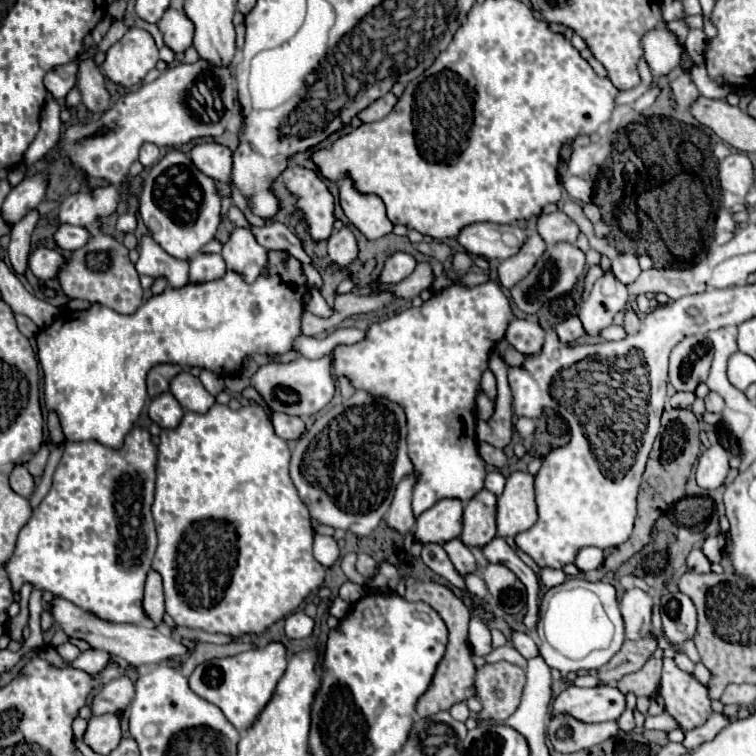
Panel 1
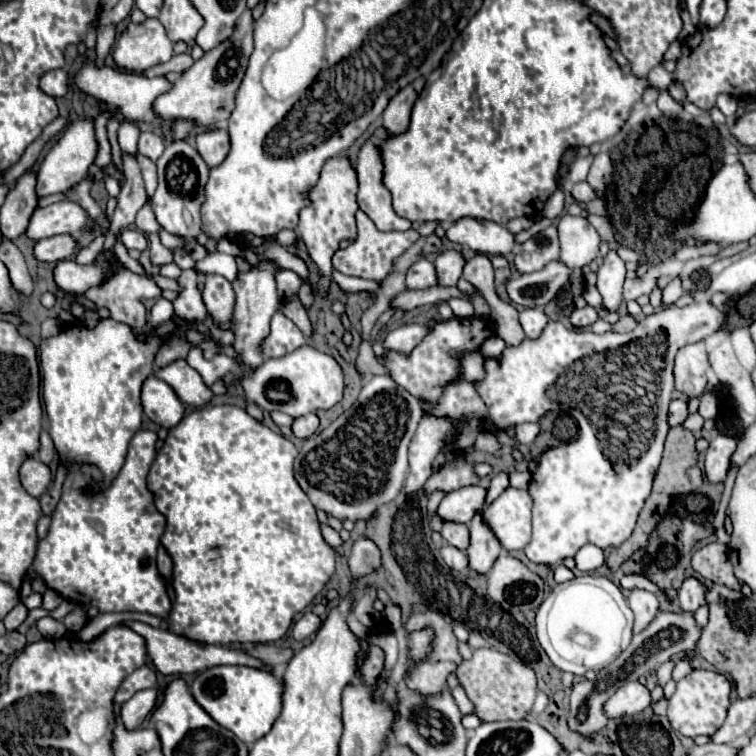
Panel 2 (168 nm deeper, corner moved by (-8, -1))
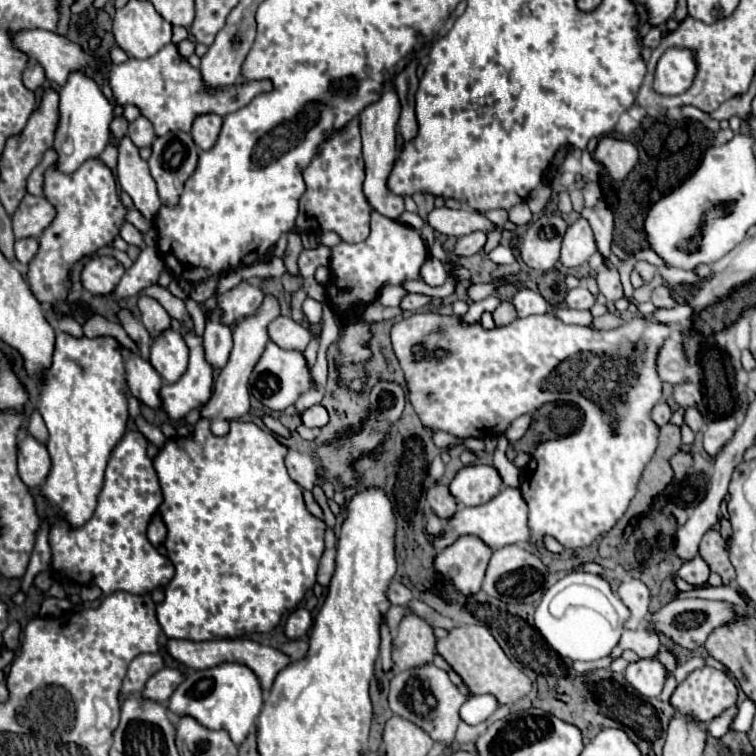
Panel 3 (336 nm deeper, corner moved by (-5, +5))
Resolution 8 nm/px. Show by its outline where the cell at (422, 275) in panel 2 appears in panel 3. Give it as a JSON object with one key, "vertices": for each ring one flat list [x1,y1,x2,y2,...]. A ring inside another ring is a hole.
{"vertices":[[428,257,426,265,422,267,422,281,428,283,430,287,440,287,446,281,446,271,442,267,442,261]]}

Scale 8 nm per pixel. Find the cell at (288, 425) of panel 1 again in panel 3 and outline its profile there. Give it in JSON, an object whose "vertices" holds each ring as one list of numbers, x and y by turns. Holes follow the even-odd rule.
{"vertices":[[314,405,304,411,302,423,306,427,324,427,328,423,328,411,322,405]]}

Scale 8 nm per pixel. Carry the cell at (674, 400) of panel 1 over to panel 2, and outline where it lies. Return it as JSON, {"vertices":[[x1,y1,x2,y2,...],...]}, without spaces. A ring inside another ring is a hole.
{"vertices":[[673,399,671,405,669,405,669,423,671,423,671,425,679,425,679,423,683,423,683,421,687,419,687,415,689,415,689,405,687,405,687,401,683,401,683,399]]}

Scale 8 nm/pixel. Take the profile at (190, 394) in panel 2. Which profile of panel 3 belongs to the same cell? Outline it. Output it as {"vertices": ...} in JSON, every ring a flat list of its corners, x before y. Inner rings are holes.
{"vertices":[[164,329,158,337,154,337,150,363,164,377,164,381,178,381,188,365,188,345,182,333]]}

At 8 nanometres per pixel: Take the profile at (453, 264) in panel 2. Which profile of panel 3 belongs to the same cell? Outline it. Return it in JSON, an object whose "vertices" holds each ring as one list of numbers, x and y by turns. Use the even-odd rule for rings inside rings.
{"vertices":[[474,231,474,233,470,233,470,235,464,235,464,237,458,239,454,253,456,253,458,257,474,255,474,253,478,253,478,251,484,247,486,237,488,237,488,235,486,235,484,231]]}

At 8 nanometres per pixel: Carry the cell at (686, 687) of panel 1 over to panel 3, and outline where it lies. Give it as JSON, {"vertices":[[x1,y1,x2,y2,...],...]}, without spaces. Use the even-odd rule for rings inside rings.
{"vertices":[[702,667,692,671,688,679,678,685,670,703,678,713,710,723,724,709,736,705,736,699,738,689,726,673,712,667]]}

